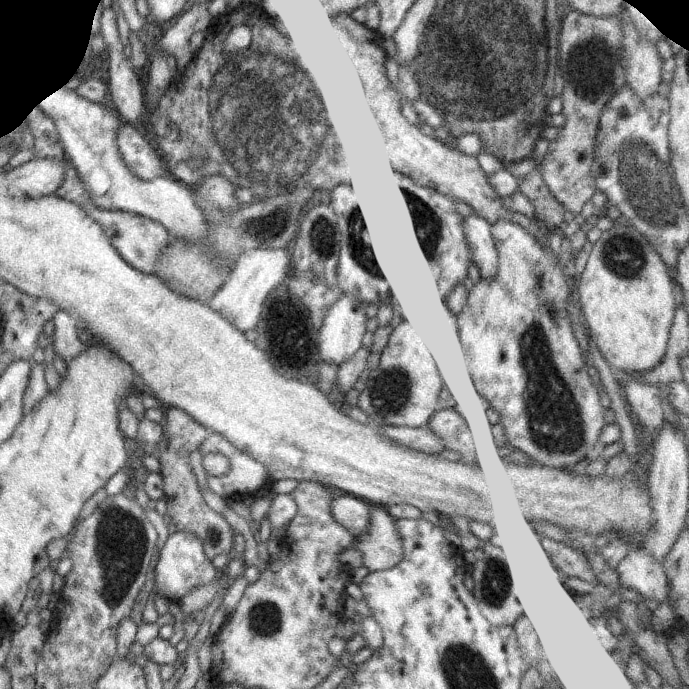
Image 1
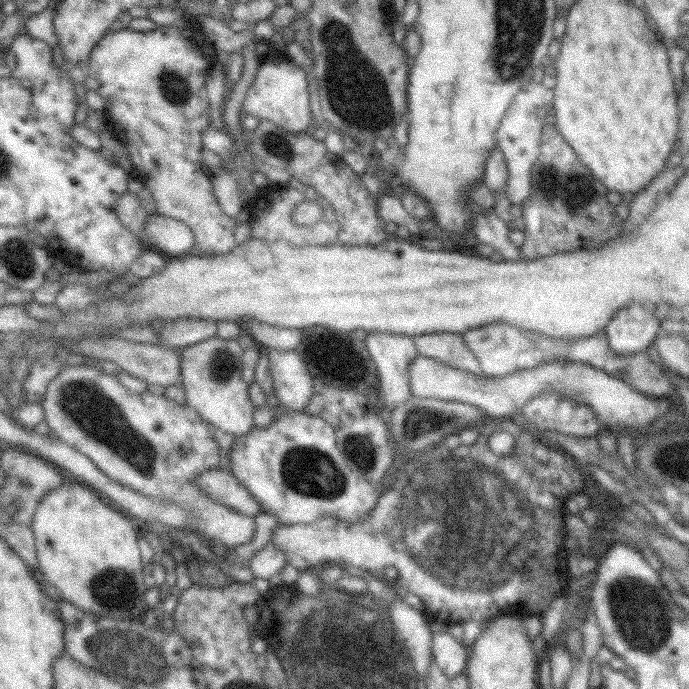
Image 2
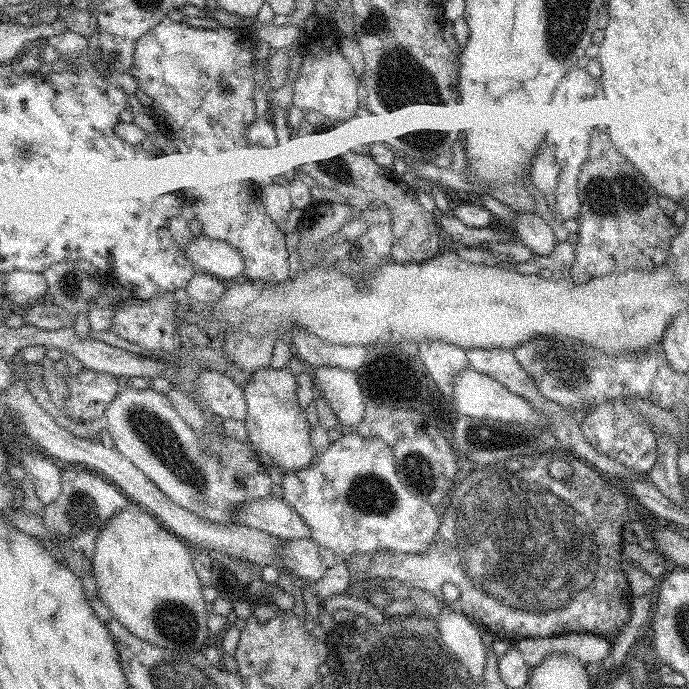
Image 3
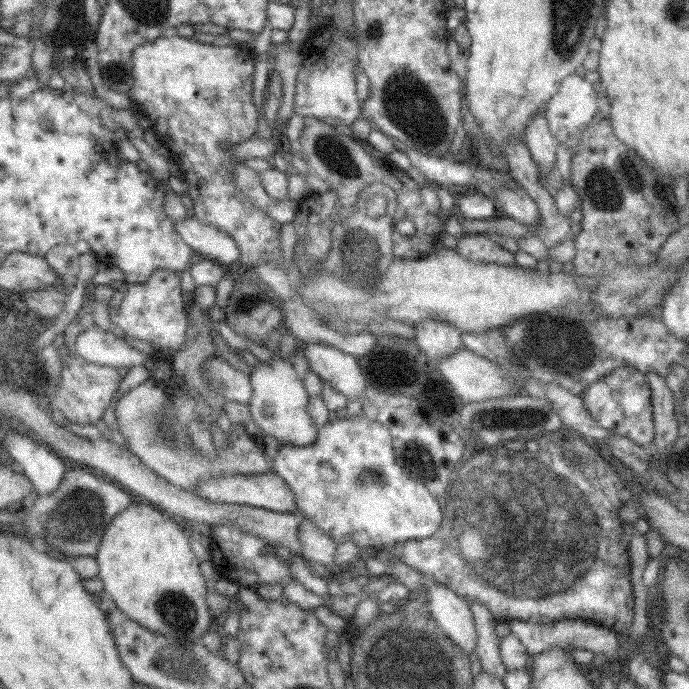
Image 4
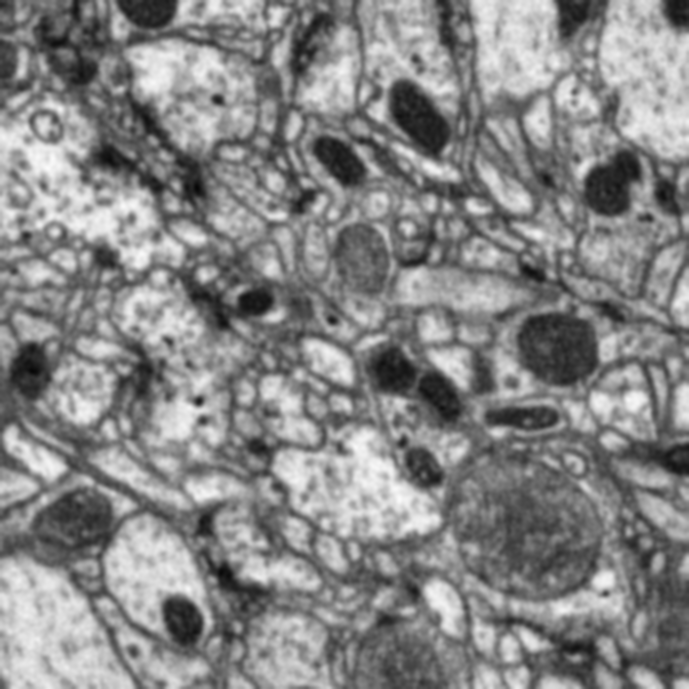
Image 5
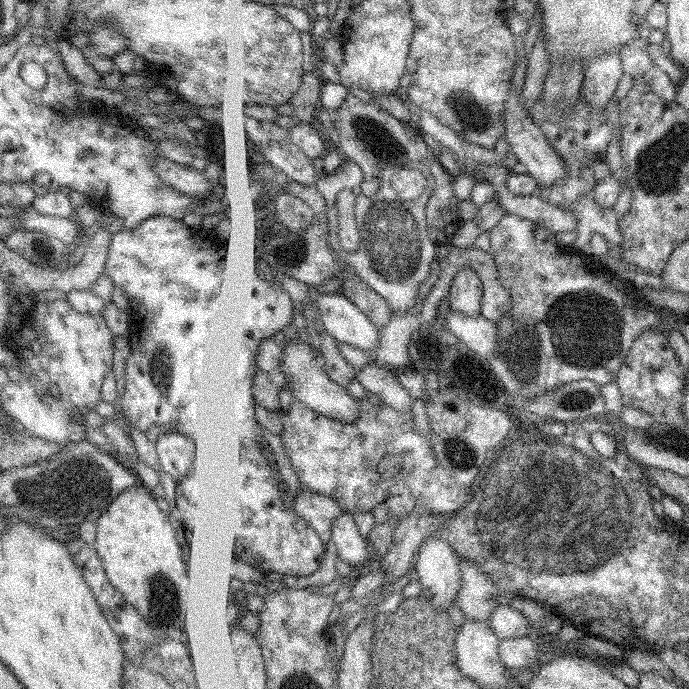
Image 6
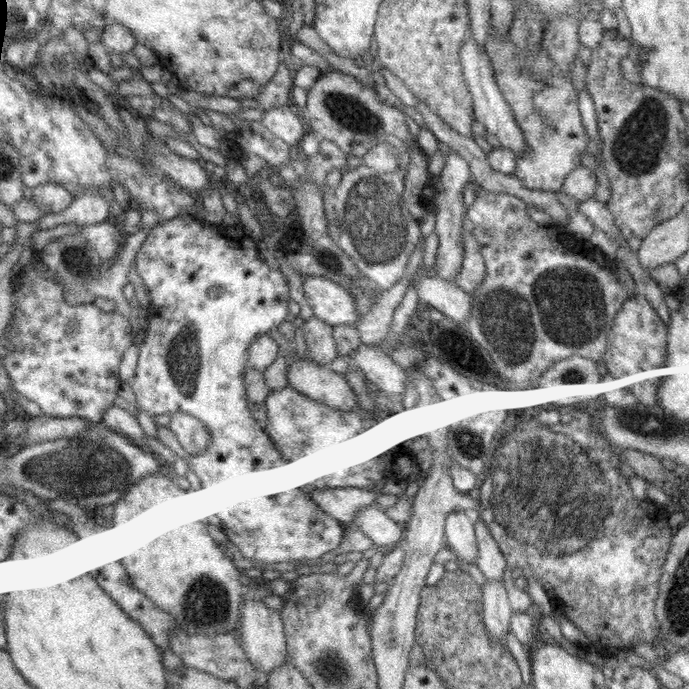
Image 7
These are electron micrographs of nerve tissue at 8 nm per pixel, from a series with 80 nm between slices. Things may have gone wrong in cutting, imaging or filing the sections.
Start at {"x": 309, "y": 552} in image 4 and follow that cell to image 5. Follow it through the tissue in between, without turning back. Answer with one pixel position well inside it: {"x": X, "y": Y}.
{"x": 332, "y": 552}

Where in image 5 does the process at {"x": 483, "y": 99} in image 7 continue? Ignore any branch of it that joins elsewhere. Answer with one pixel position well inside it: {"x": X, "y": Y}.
{"x": 513, "y": 198}

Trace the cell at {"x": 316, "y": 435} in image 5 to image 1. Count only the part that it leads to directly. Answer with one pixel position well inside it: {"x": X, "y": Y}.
{"x": 400, "y": 390}

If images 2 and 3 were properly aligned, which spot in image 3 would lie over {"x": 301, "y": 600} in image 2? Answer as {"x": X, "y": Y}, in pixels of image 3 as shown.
{"x": 361, "y": 624}

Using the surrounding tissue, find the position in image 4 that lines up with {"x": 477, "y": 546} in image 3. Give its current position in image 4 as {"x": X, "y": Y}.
{"x": 476, "y": 530}

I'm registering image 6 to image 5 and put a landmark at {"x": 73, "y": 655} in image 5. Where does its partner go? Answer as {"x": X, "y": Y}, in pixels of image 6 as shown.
{"x": 59, "y": 610}

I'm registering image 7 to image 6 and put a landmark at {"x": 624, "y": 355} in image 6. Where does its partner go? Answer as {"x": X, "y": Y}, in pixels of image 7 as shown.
{"x": 609, "y": 330}

